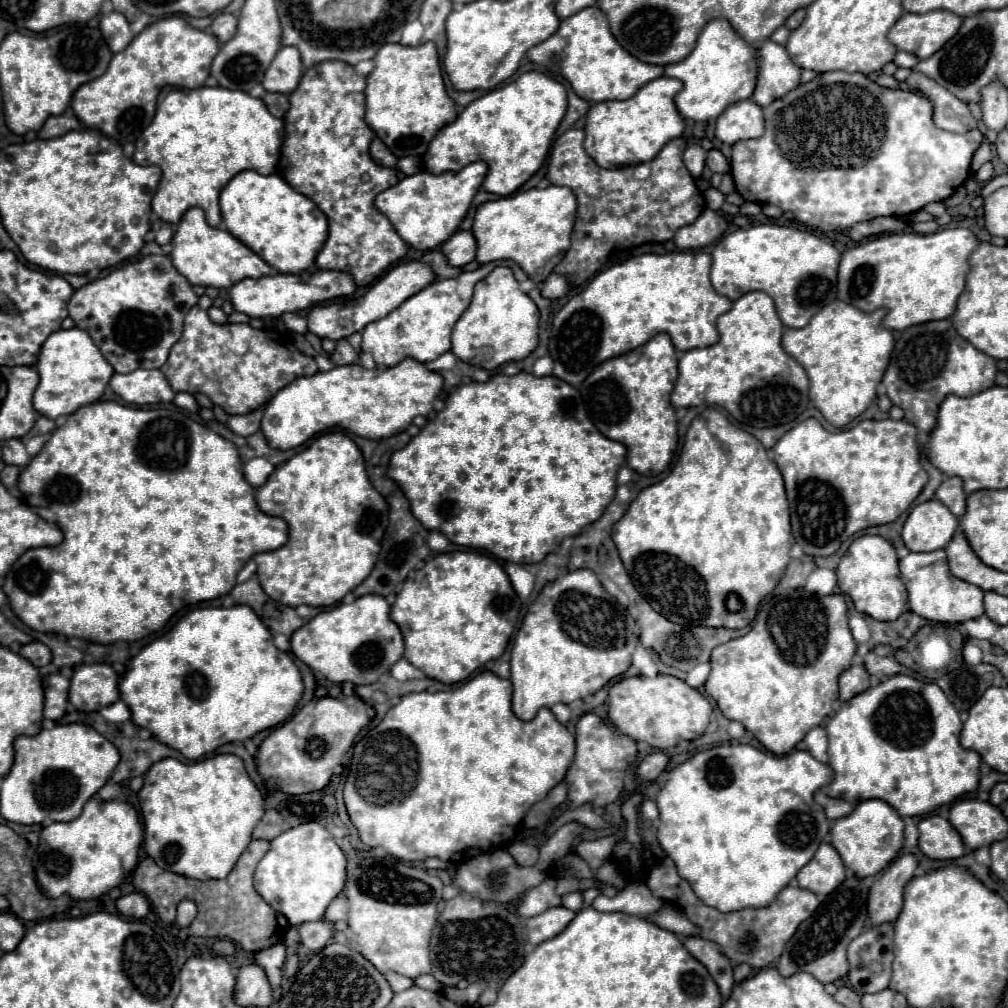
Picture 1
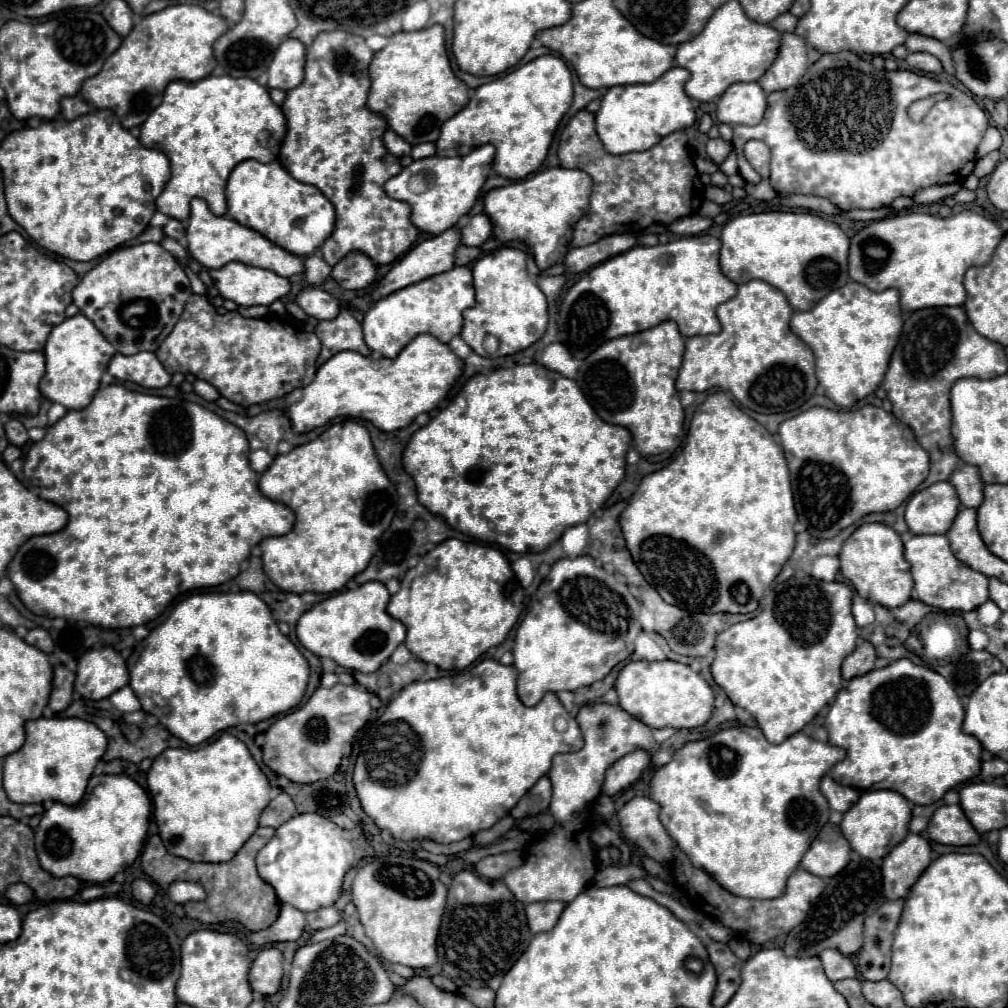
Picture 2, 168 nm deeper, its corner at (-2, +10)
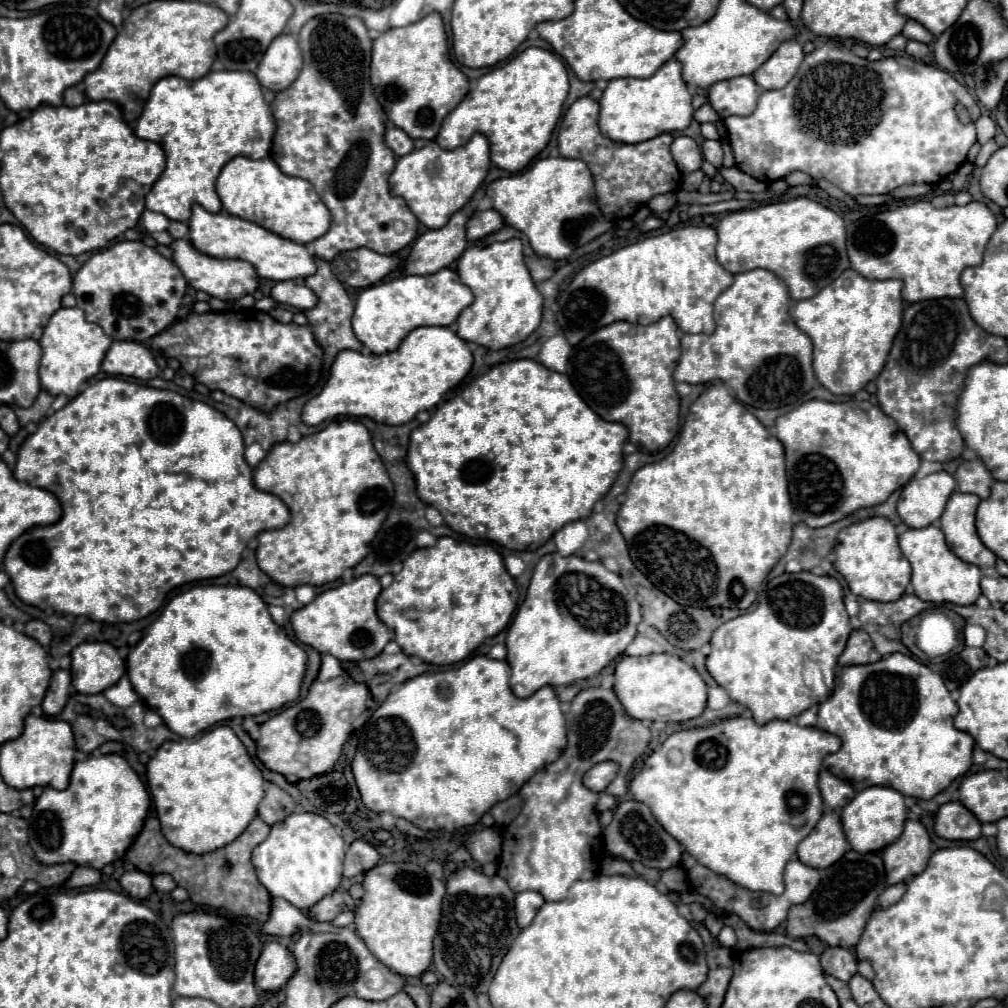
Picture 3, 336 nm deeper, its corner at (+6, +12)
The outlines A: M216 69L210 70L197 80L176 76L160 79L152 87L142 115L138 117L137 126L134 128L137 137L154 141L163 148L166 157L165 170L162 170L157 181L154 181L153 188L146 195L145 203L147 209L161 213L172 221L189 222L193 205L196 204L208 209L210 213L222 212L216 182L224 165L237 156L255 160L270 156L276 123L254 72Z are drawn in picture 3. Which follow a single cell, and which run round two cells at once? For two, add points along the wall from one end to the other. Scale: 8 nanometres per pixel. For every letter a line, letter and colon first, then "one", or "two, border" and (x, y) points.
A: one

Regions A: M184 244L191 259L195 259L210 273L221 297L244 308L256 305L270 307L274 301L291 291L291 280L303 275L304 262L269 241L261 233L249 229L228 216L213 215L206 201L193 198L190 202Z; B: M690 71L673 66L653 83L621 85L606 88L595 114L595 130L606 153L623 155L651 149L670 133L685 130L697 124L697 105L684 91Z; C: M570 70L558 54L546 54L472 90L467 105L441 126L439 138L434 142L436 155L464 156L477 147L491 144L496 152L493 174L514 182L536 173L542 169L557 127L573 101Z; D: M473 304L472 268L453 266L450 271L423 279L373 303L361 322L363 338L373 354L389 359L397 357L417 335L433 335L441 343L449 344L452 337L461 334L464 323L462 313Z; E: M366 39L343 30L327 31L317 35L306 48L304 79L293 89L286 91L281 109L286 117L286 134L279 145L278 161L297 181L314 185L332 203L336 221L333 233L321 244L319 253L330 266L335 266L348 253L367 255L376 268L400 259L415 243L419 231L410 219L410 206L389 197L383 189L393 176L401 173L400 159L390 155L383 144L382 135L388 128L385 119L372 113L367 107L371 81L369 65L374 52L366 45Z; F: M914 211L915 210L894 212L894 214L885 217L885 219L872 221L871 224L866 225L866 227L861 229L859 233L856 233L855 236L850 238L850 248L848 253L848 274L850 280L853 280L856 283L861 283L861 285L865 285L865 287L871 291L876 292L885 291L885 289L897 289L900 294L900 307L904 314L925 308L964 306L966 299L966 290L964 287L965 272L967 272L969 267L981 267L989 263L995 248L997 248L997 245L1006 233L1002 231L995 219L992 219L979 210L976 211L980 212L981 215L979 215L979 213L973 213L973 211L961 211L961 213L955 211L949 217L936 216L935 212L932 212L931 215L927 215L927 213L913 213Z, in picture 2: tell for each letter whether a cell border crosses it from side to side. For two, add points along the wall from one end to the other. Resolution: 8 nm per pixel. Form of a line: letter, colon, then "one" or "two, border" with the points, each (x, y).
A: two, border (208, 270), (219, 268), (227, 262), (238, 261), (250, 266), (268, 268), (291, 279)
B: one
C: one
D: one
E: one
F: one

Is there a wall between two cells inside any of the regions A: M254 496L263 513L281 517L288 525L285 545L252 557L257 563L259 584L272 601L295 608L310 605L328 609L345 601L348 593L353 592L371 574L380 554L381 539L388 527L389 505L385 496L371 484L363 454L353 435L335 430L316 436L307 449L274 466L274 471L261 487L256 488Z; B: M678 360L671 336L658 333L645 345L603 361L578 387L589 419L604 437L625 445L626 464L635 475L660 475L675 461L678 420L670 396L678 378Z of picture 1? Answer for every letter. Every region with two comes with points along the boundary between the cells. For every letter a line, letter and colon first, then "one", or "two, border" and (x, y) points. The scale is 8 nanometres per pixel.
A: one
B: one

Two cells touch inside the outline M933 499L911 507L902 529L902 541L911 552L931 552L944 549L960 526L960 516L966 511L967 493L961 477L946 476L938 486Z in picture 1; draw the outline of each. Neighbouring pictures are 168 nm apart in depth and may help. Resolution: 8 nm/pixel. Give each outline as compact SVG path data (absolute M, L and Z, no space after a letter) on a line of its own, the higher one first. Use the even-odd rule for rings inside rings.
M946 476L936 491L934 499L945 504L958 519L965 513L968 495L965 493L961 477Z
M934 498L912 506L904 523L902 541L911 552L944 549L960 526L958 517Z

